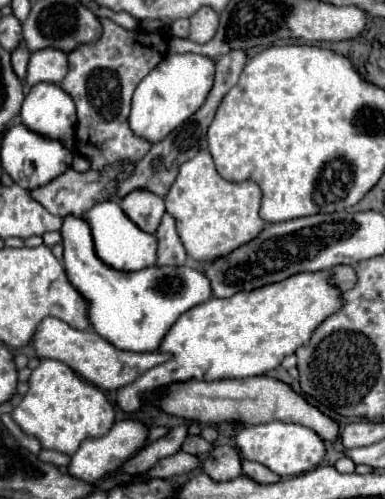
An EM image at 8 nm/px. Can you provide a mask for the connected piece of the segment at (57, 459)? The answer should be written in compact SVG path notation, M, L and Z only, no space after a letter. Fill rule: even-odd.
M40 451L40 453L38 453L38 459L40 459L40 461L46 461L46 463L52 463L52 465L56 465L56 467L66 467L68 461L70 461L68 455L62 455L62 453L58 453L58 451Z

